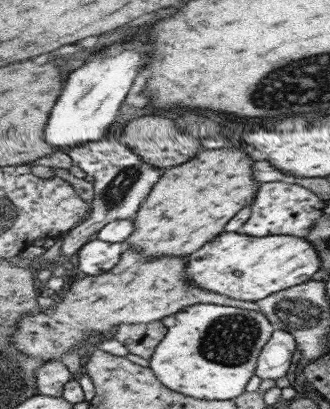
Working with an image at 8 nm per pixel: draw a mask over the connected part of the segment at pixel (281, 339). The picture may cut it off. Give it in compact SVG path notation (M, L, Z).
M274 330L268 342L257 355L254 375L258 379L278 379L282 377L295 349L295 340L286 331Z

